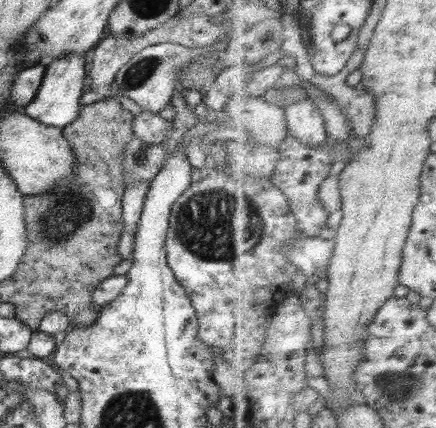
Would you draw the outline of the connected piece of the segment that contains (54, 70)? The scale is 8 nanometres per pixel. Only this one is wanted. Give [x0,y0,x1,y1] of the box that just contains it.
[25,53,88,129]

